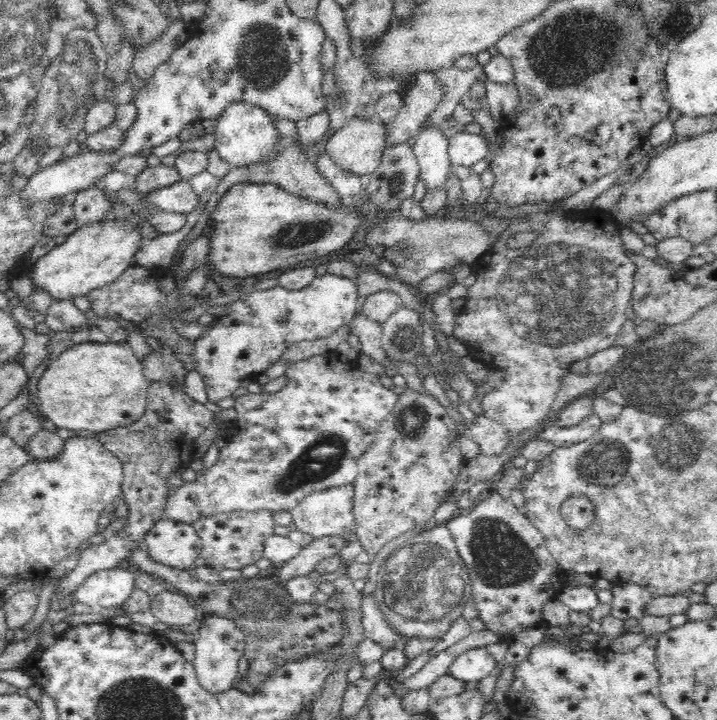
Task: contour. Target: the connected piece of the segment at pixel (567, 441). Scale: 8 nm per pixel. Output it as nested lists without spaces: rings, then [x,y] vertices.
[[[594,413],[582,422],[572,425],[571,427],[560,428],[554,424],[547,426],[542,432],[538,433],[538,439],[553,442],[556,447],[576,444],[578,441],[588,440],[601,427],[602,420]]]

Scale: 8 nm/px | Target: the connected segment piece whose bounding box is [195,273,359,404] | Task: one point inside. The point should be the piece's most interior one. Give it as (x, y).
(255, 332)

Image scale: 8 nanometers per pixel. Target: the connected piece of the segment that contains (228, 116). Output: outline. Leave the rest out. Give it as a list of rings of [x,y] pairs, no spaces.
[[[232,103],[216,119],[215,147],[219,155],[231,167],[244,167],[256,162],[270,162],[276,158],[280,132],[274,118],[262,107],[252,103]]]

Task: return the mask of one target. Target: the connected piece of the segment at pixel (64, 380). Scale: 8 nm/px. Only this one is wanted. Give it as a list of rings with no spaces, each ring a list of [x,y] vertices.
[[[88,342],[76,344],[48,362],[37,384],[37,397],[42,412],[57,428],[101,433],[141,420],[147,410],[149,386],[142,363],[127,342]]]

